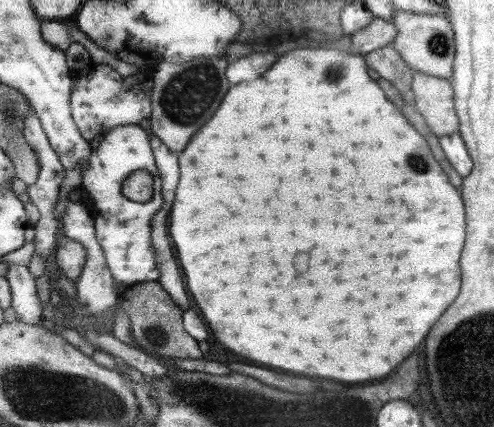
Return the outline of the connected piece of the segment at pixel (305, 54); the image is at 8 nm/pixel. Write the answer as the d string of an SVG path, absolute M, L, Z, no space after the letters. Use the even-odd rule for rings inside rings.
M326 48L294 50L292 54L278 56L278 60L262 78L258 78L254 82L248 82L248 84L240 82L238 86L232 86L230 92L226 94L226 98L222 100L216 116L198 134L194 134L194 142L190 142L186 146L186 150L182 152L182 156L180 156L180 184L178 184L176 200L174 200L172 214L170 214L170 236L174 240L174 246L176 246L176 252L178 252L178 260L180 260L180 266L184 270L184 276L186 276L186 286L188 286L194 302L198 304L202 314L206 316L206 322L208 322L210 330L214 332L214 336L226 348L230 348L232 352L236 352L236 354L240 354L244 358L256 360L260 364L268 364L268 366L274 366L274 368L290 370L290 372L296 372L296 374L322 376L322 378L332 378L332 380L342 380L342 382L366 382L370 378L382 378L388 372L392 372L390 368L396 368L400 362L404 362L416 350L416 346L422 344L422 340L428 334L428 330L444 314L444 310L456 300L456 296L460 292L460 252L462 252L464 236L466 236L464 204L462 204L460 192L450 184L448 176L444 174L440 164L434 160L429 142L426 142L424 138L415 128L408 124L408 120L402 116L402 112L384 96L382 87L368 75L368 63L365 61L365 57L353 55L351 52ZM298 260L302 260L304 266L308 264L308 270L300 272L296 268ZM246 314L284 314L284 316L246 316Z

